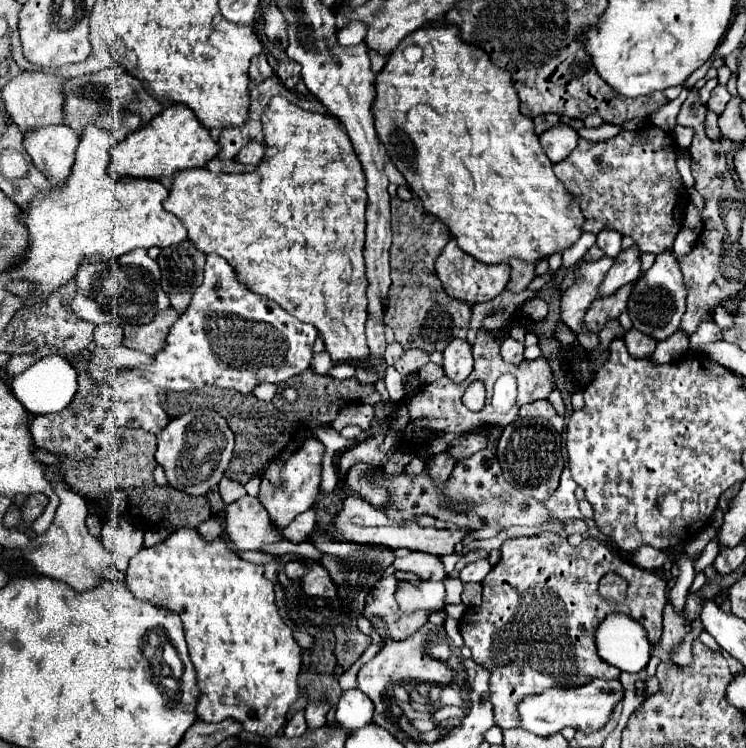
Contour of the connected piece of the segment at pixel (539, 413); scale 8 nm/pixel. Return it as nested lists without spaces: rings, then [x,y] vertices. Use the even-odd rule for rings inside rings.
[[[535,401],[531,405],[523,405],[519,409],[519,419],[525,417],[543,417],[543,419],[551,419],[555,415],[553,405],[549,405],[549,401]]]

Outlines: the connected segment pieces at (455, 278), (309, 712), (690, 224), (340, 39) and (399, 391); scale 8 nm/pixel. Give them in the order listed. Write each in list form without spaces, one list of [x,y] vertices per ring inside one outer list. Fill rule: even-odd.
[[[451,239],[447,243],[447,247],[443,249],[443,253],[439,255],[439,259],[435,261],[435,271],[437,271],[437,277],[441,279],[441,285],[447,291],[447,295],[451,295],[453,299],[459,299],[463,303],[475,305],[475,303],[485,303],[485,301],[491,301],[493,297],[497,297],[509,283],[511,269],[507,263],[495,265],[495,267],[485,267],[477,259],[471,259],[471,257],[467,257],[467,253],[459,251],[455,239]]]
[[[321,701],[321,703],[309,703],[307,709],[305,709],[305,719],[307,719],[309,729],[319,729],[319,727],[323,727],[323,725],[327,723],[327,721],[325,721],[327,711],[329,711],[329,707],[327,707],[325,701]]]
[[[689,205],[689,207],[687,207],[687,211],[685,211],[683,227],[693,229],[693,231],[699,231],[699,229],[701,229],[701,213],[699,213],[693,205]]]
[[[351,23],[349,27],[345,27],[343,31],[339,31],[337,35],[337,43],[343,45],[343,47],[353,47],[353,45],[359,45],[365,37],[365,27],[363,23]]]
[[[393,366],[386,369],[385,385],[391,402],[398,402],[405,396],[402,376]]]

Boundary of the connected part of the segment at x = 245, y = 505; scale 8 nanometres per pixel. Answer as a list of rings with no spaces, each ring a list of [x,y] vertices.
[[[257,497],[237,499],[223,509],[223,527],[227,539],[235,545],[235,549],[253,549],[257,551],[261,545],[283,541],[281,531],[271,527],[271,519],[267,519],[267,511],[257,501]]]

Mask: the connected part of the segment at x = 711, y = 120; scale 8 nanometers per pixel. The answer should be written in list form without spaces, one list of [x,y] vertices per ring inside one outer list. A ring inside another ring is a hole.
[[[713,111],[707,113],[707,119],[705,119],[705,133],[707,133],[707,137],[711,137],[711,141],[721,141],[719,127],[717,127],[717,115],[715,115]]]

